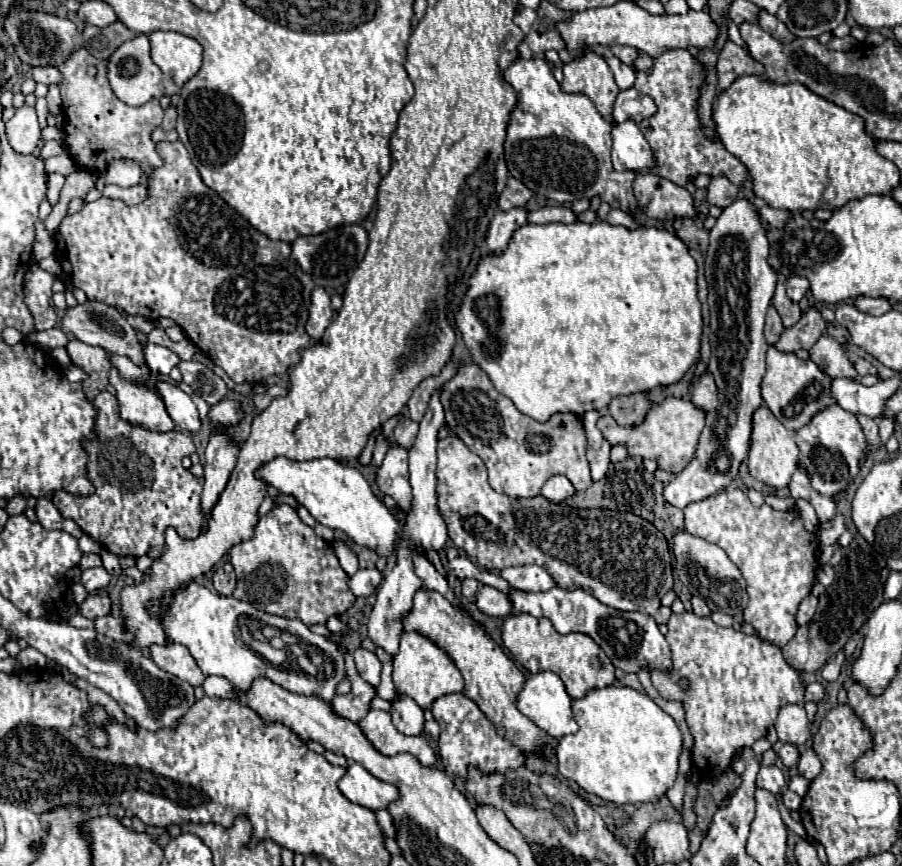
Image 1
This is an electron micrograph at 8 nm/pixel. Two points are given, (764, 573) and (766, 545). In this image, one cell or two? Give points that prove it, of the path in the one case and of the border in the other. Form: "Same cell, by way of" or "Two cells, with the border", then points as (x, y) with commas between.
Same cell, by way of (768, 559)

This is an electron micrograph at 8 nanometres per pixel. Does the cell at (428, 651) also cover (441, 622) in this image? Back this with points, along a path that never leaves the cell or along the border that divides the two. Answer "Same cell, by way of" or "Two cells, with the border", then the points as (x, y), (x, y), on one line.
Two cells, with the border (403, 633), (407, 631), (417, 632), (446, 652), (450, 660), (456, 665), (456, 668), (462, 673), (462, 678), (465, 682), (463, 693)

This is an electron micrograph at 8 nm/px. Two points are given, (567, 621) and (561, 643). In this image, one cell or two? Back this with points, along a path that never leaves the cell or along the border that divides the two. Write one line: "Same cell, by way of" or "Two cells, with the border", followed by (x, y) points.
Two cells, with the border (514, 612), (527, 612), (534, 616), (534, 618), (548, 618), (560, 634), (582, 633), (590, 636), (613, 662), (617, 672)

